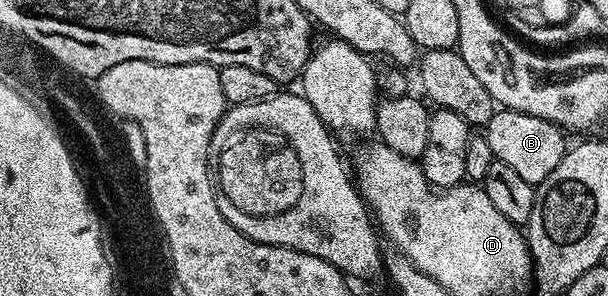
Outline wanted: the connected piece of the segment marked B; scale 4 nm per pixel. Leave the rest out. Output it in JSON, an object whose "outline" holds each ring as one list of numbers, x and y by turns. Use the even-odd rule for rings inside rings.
{"outline":[[511,108,495,111,491,120,484,125,484,135,488,146,492,146,494,159,504,162,504,166,512,166,512,170,516,170,524,182,535,186,544,182,544,178,548,178,548,174,560,166,568,151,567,133,557,124]]}

